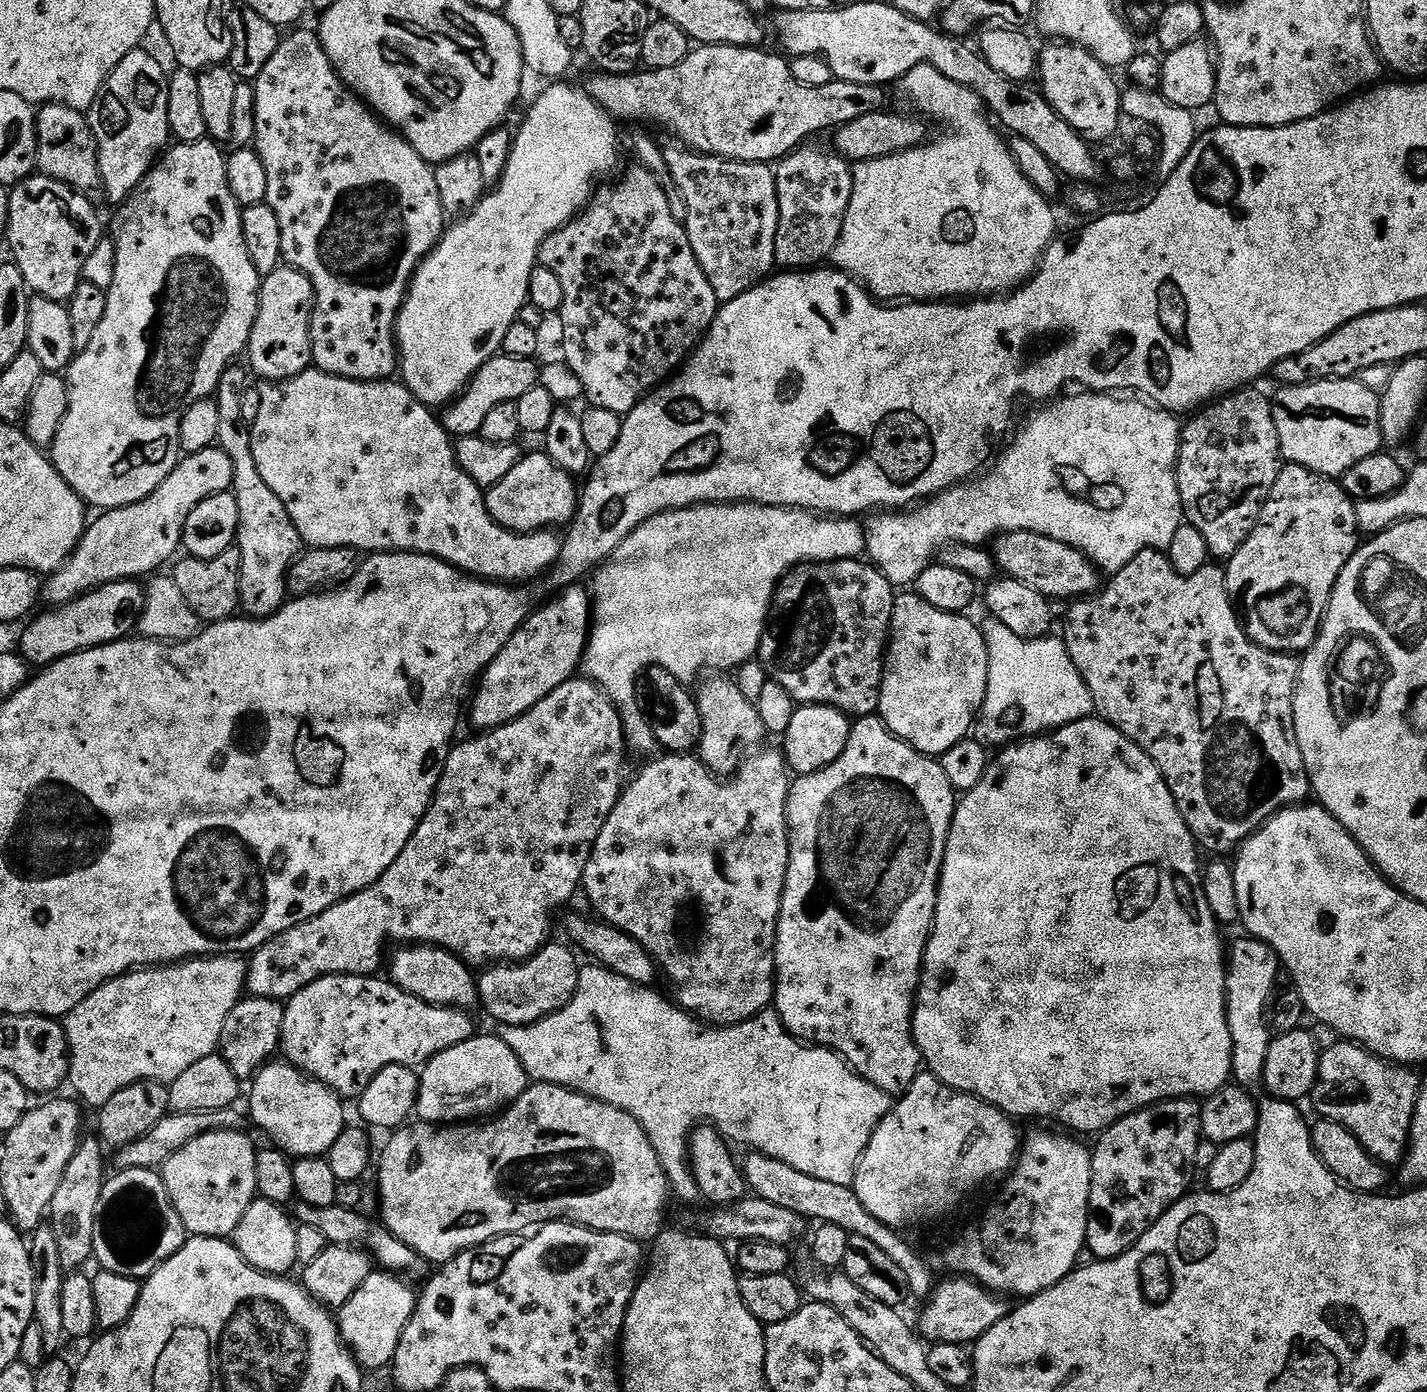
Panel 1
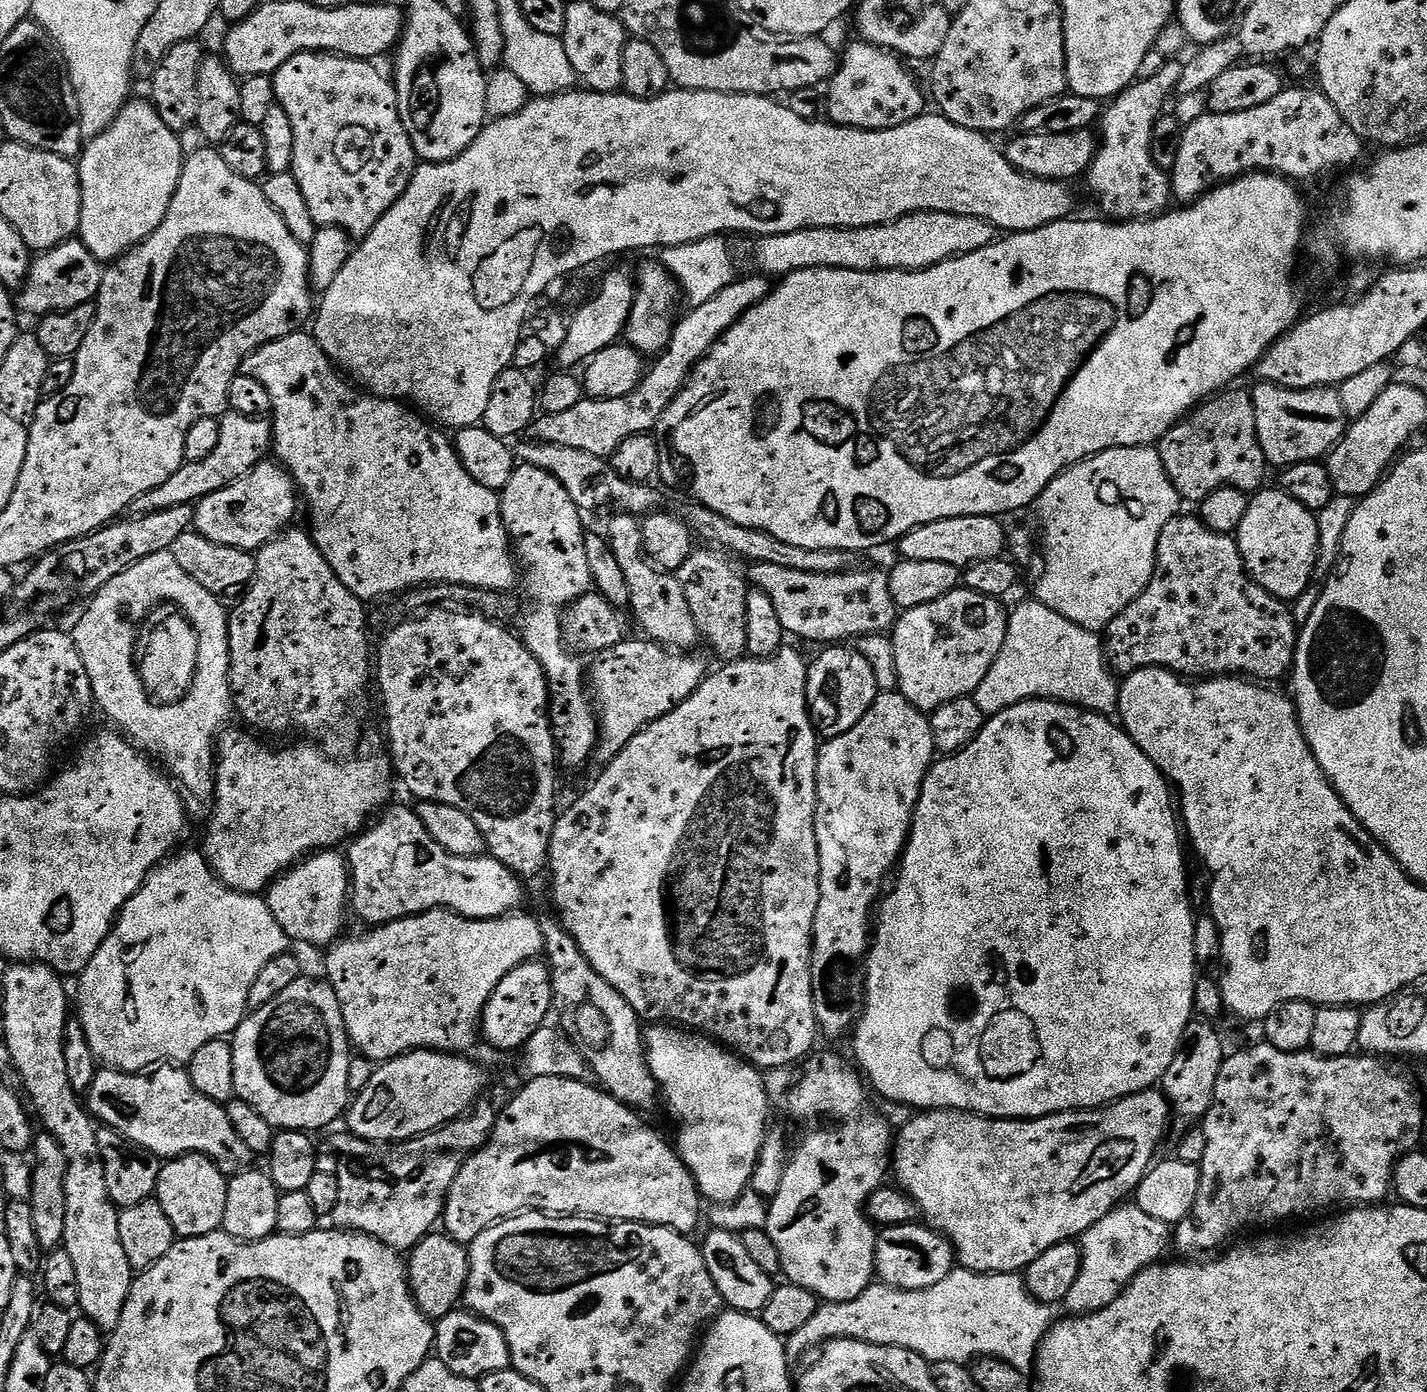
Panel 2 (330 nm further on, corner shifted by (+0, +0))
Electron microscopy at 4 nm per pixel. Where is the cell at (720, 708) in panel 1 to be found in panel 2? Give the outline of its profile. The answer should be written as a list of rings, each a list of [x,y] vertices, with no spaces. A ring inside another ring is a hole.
[[[616,514],[613,517],[608,524],[606,539],[614,558],[618,558],[618,567],[622,574],[626,574],[626,583],[630,585],[630,612],[634,620],[636,615],[637,622],[644,627],[643,635],[672,650],[695,649],[692,647],[701,643],[702,635],[695,624],[694,614],[690,612],[678,576],[657,568],[649,560],[648,553],[644,551],[644,526],[637,517],[627,514]]]

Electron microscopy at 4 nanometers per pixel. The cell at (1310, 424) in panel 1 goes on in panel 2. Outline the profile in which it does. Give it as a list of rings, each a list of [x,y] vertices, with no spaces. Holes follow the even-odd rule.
[[[1263,382],[1255,386],[1257,388],[1253,387],[1251,393],[1256,407],[1258,442],[1273,469],[1283,470],[1291,464],[1311,460],[1323,461],[1348,431],[1350,417],[1335,387],[1290,390]]]

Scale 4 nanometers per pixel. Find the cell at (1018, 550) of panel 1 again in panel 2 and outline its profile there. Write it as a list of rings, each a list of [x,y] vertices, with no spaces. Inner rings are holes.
[[[963,516],[942,518],[910,530],[900,537],[900,556],[914,562],[946,562],[961,570],[970,564],[986,562],[990,558],[1001,558],[1008,548],[1008,532],[995,516]]]

